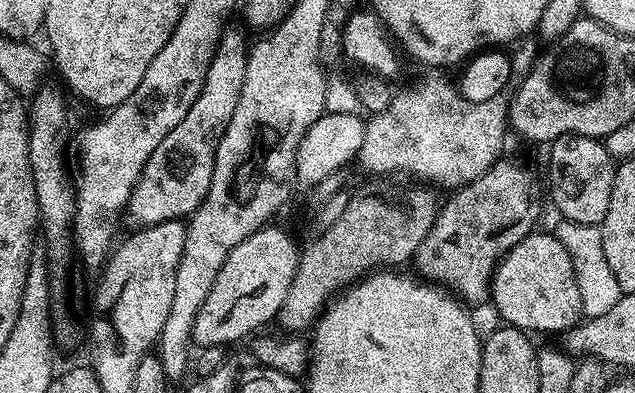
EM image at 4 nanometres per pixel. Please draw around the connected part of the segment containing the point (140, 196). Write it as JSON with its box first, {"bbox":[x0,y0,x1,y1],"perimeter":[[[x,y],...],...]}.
{"bbox":[127,32,247,226],"perimeter":[[[226,32],[217,45],[211,67],[207,67],[207,79],[199,91],[199,99],[191,103],[191,111],[183,115],[183,123],[151,151],[151,159],[147,159],[129,195],[127,212],[134,226],[180,221],[203,203],[211,187],[219,139],[227,131],[227,123],[231,123],[231,115],[235,115],[235,103],[239,103],[239,91],[243,91],[243,75],[247,75],[247,41],[245,45],[239,34]]]}

